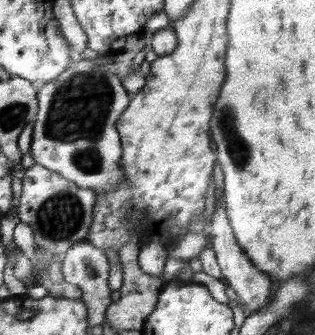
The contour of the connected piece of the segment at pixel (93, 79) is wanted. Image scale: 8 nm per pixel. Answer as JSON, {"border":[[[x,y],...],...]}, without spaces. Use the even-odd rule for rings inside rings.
{"border":[[[92,59],[72,61],[65,72],[56,80],[42,86],[38,93],[38,118],[32,133],[32,154],[35,163],[58,172],[64,178],[70,179],[76,186],[90,188],[97,196],[108,194],[118,189],[124,182],[124,170],[120,168],[122,158],[122,144],[116,132],[116,120],[128,106],[128,92],[122,88],[120,80],[116,78],[113,66],[100,66]]]}

